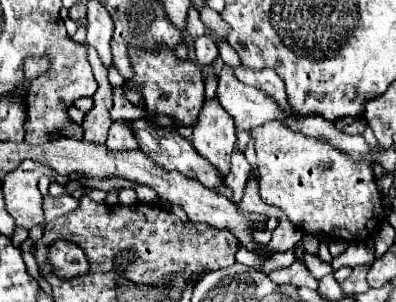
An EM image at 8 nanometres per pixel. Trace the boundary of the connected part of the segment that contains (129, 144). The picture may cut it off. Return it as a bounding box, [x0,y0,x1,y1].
[106,120,138,150]

